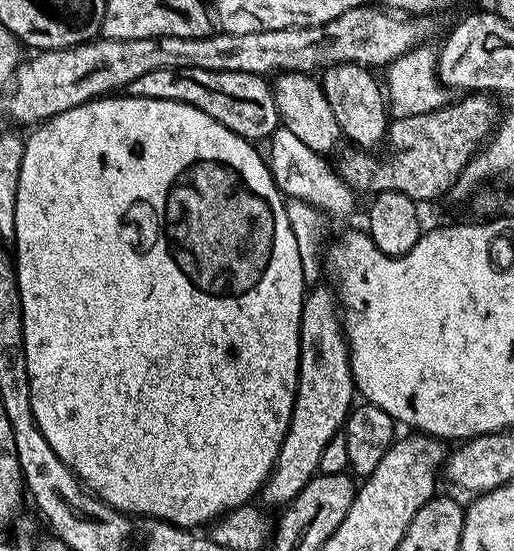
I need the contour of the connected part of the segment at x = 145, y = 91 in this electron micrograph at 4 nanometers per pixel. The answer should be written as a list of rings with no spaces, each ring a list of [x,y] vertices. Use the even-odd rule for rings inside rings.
[[[151,70],[143,78],[135,78],[127,89],[128,95],[139,98],[170,100],[190,104],[203,114],[215,118],[227,130],[239,134],[250,142],[268,141],[281,124],[281,115],[273,97],[270,81],[263,76],[242,72],[216,72],[215,70]]]

